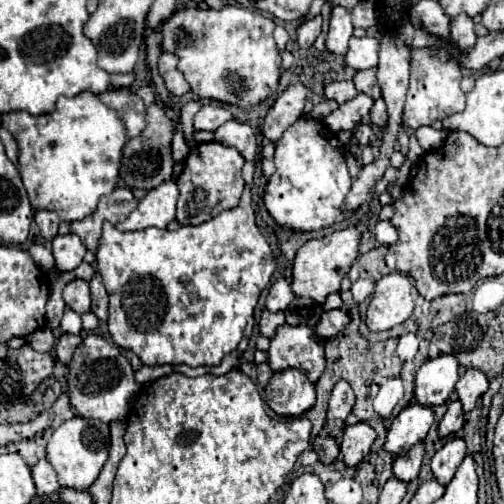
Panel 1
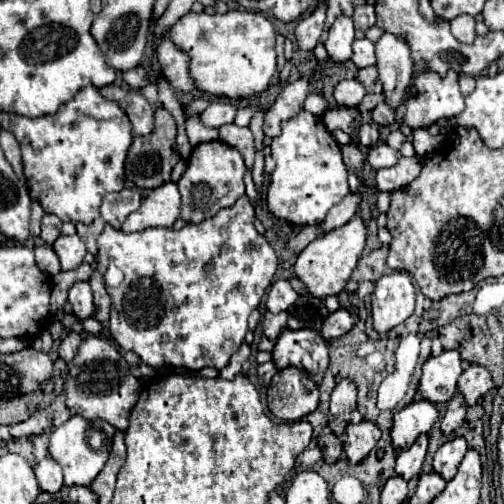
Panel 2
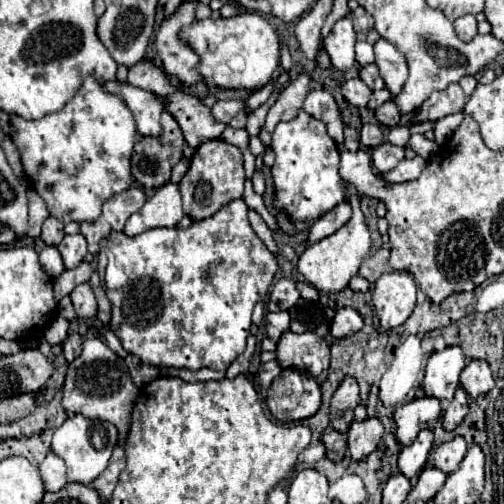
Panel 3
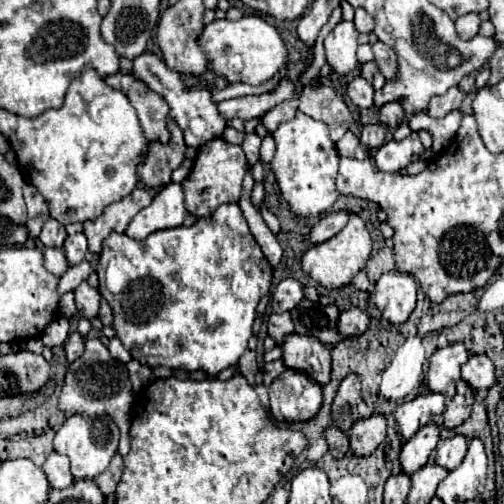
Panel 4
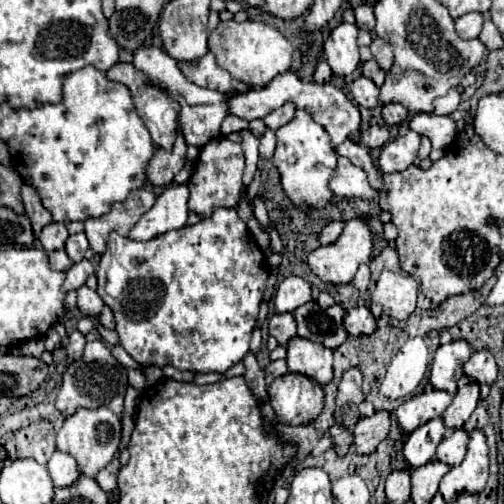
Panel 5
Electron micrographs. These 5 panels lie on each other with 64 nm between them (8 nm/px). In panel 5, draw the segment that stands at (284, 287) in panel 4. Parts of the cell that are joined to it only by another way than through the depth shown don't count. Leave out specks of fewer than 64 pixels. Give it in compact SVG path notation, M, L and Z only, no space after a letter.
M290 276L276 286L274 296L276 312L294 312L308 300L312 300L312 286L300 276Z

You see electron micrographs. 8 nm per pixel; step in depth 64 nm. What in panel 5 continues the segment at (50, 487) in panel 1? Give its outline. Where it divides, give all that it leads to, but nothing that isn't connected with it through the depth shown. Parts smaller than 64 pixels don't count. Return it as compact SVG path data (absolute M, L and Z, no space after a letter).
M56 450L52 454L52 458L48 460L46 468L48 468L48 474L50 474L54 486L58 486L58 488L70 486L80 474L78 466L76 466L76 460L70 454L60 452L60 450Z

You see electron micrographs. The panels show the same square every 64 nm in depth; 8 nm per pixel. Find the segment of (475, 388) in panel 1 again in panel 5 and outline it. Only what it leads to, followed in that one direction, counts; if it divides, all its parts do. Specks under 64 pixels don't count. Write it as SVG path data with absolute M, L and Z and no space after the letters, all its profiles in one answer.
M488 350L472 352L470 360L464 364L464 374L476 380L478 384L494 384L496 382L496 362Z

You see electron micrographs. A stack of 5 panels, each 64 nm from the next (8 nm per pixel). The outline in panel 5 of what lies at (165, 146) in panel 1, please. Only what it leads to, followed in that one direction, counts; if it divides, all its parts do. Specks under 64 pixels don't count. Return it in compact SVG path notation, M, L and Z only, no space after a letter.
M178 132L172 150L156 146L156 152L146 168L146 180L152 186L170 186L174 176L182 170L184 162L186 162L186 142L182 132Z

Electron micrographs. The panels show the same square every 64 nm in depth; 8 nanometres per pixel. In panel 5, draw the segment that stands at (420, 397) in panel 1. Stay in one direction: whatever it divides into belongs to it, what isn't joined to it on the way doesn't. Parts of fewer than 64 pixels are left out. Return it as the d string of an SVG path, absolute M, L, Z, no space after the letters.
M454 340L446 346L440 346L436 350L436 356L432 358L432 370L430 370L430 384L434 390L444 390L454 394L458 380L464 376L464 362L472 354L468 342Z

